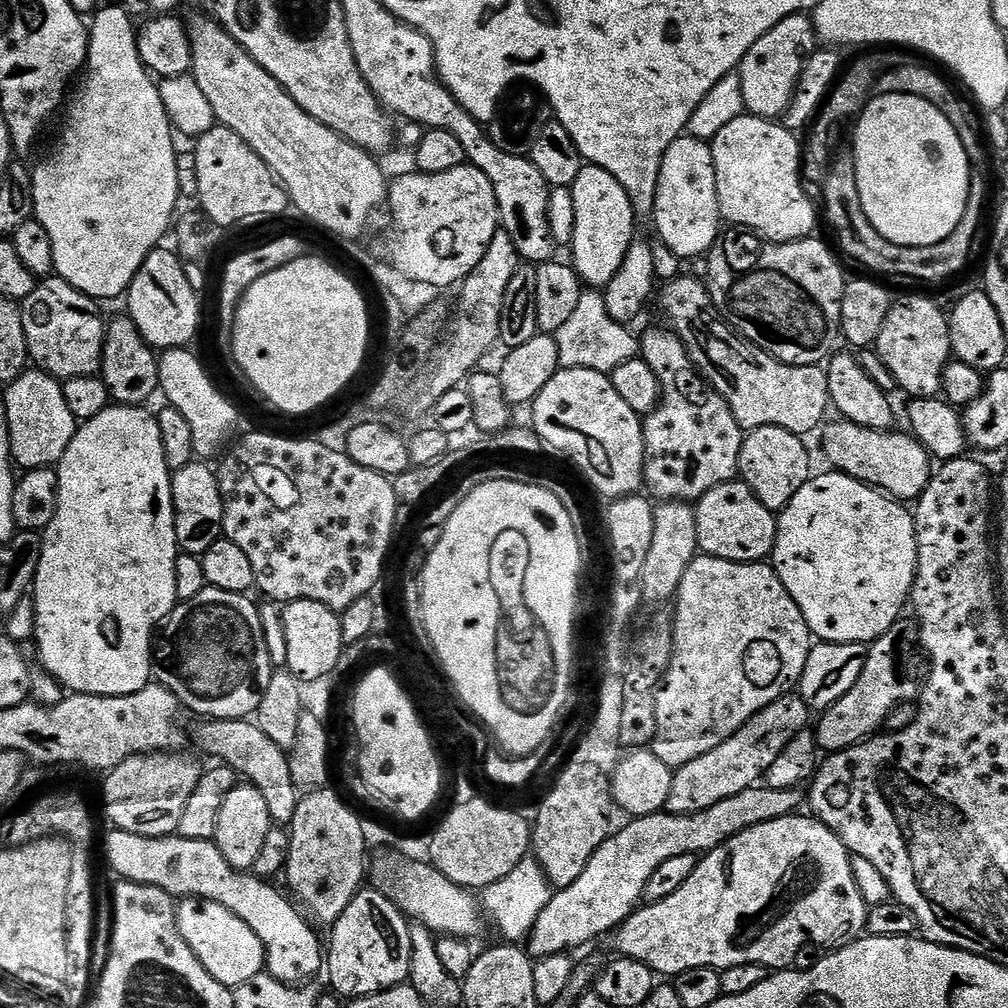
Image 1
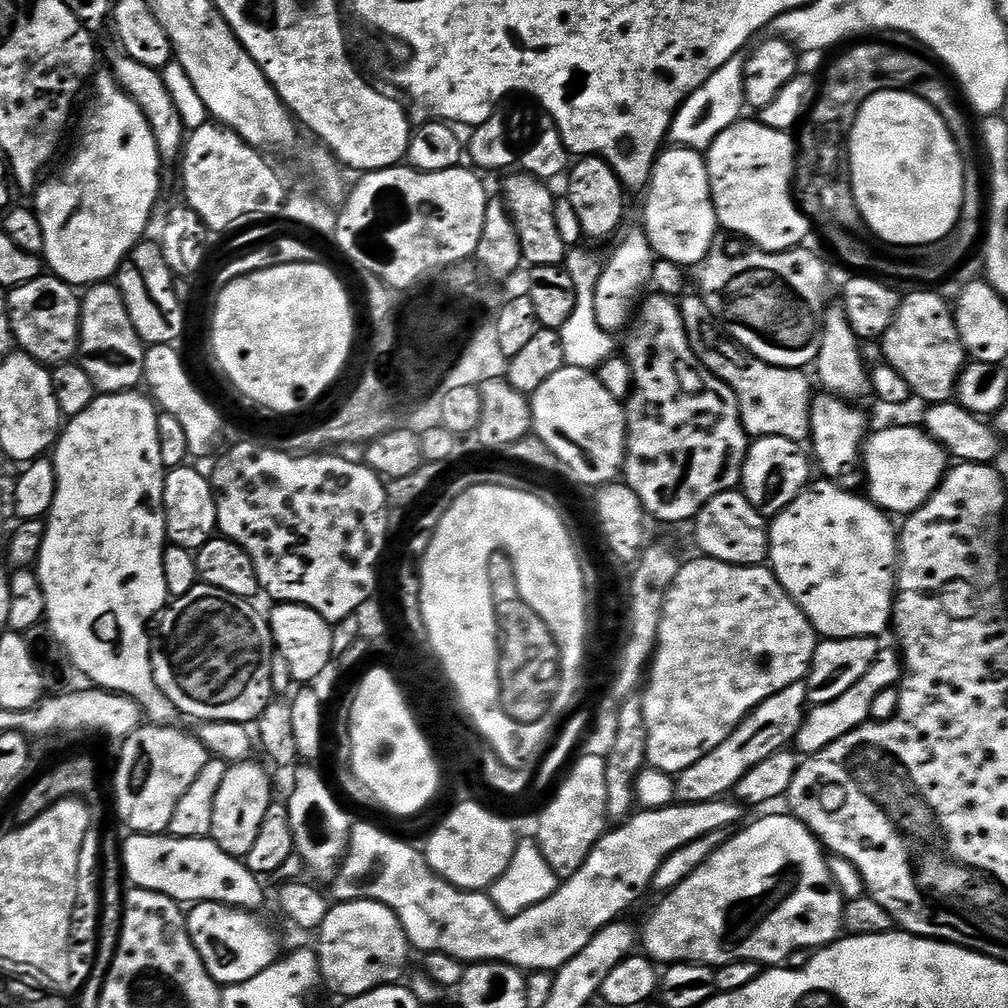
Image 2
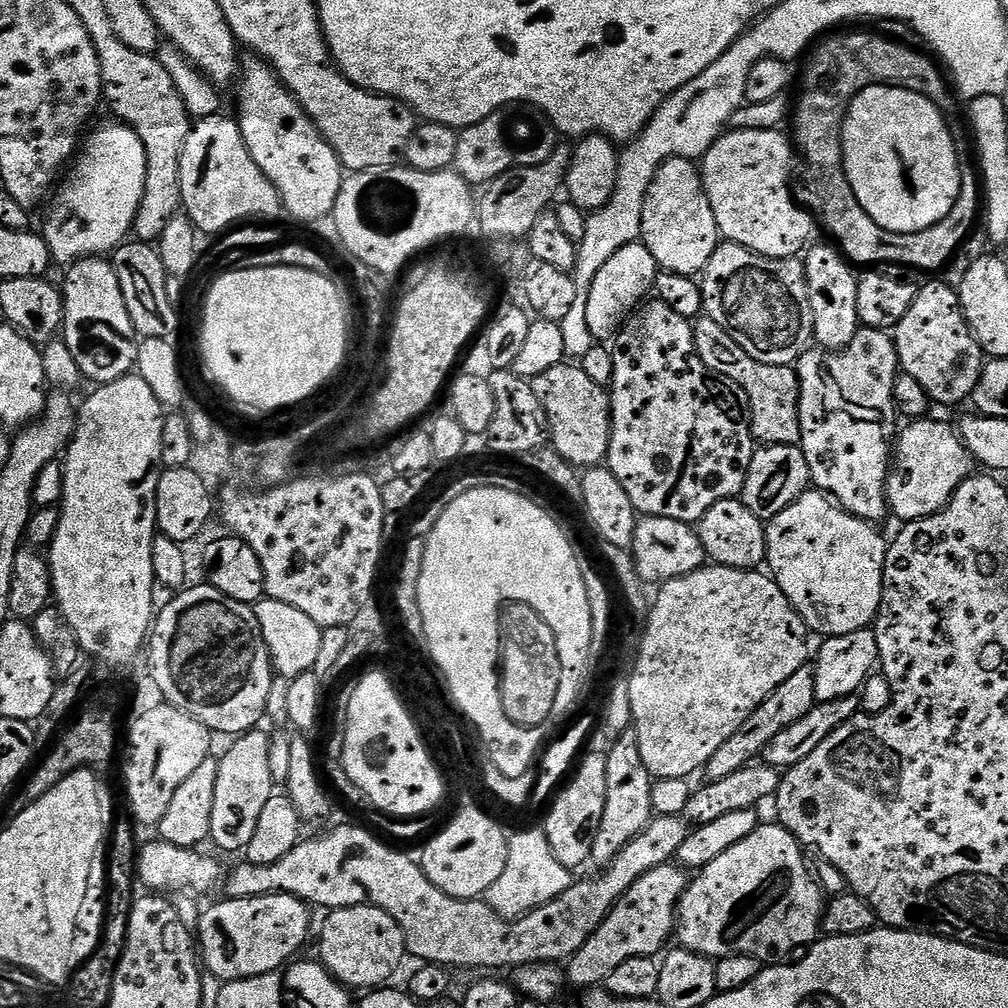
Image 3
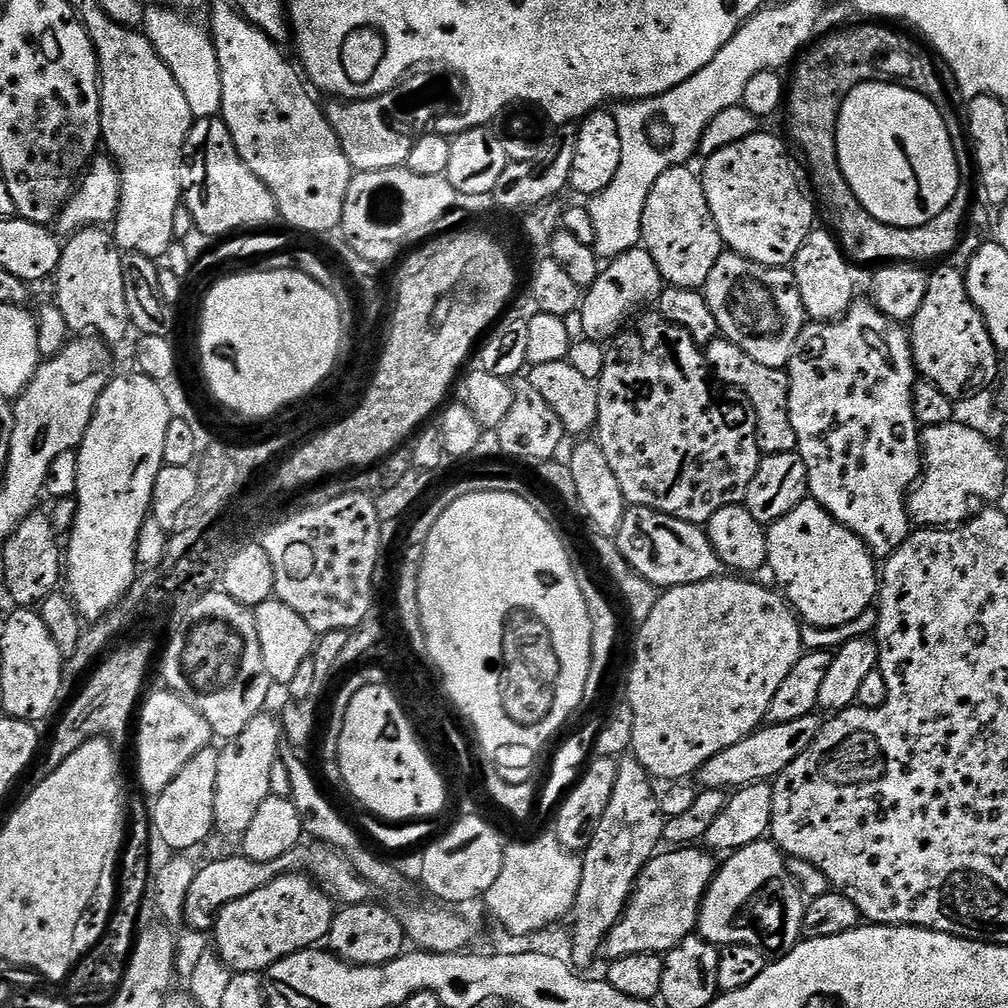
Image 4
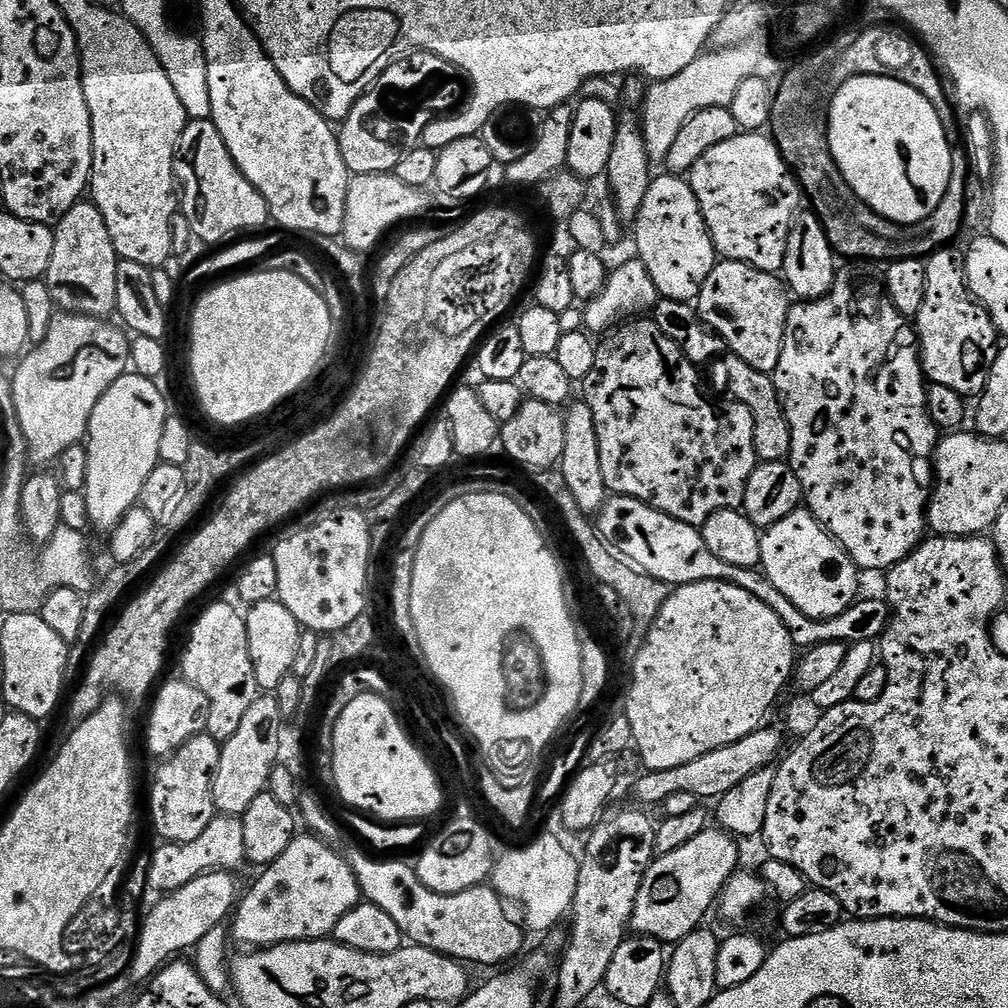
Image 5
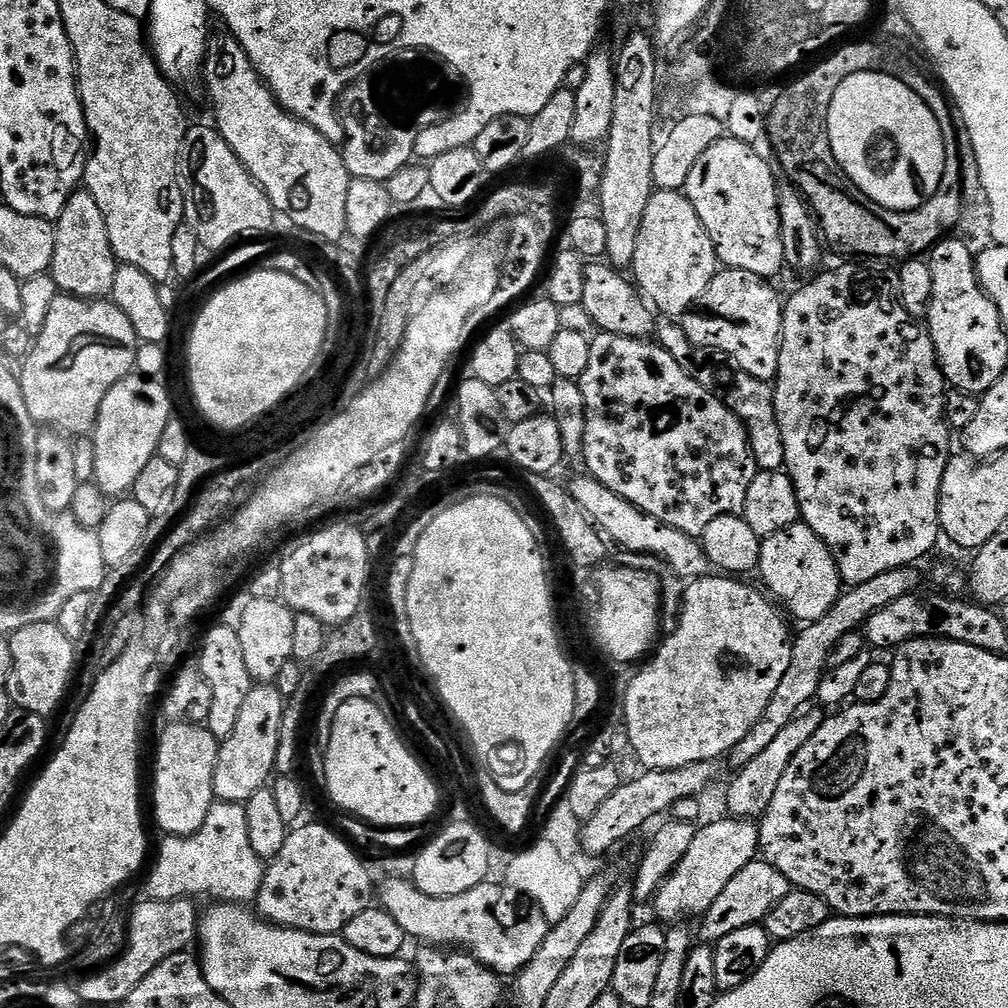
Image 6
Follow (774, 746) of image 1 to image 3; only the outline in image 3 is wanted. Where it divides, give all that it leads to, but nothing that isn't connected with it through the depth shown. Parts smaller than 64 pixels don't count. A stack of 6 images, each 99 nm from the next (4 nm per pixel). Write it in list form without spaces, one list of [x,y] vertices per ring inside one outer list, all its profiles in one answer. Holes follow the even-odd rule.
[[[812,666],[794,670],[794,674],[790,674],[790,678],[786,678],[786,682],[782,682],[782,686],[778,686],[778,690],[769,694],[756,707],[754,714],[750,714],[750,718],[746,718],[746,722],[742,722],[742,726],[738,726],[734,738],[722,742],[718,754],[714,754],[714,758],[710,758],[710,762],[706,765],[707,779],[713,781],[726,778],[728,774],[734,774],[739,768],[753,763],[763,753],[765,746],[778,734],[782,734],[782,730],[786,730],[786,726],[794,726],[794,722],[798,722],[798,718],[806,718],[806,714],[810,714],[810,710],[815,708],[818,703],[814,690],[815,673],[815,667]]]

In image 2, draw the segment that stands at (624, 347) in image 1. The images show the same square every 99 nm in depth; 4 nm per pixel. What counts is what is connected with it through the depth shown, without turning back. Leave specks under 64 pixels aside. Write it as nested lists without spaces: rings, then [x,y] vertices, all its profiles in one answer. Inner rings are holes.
[[[573,247],[564,258],[563,267],[568,269],[570,278],[574,278],[576,301],[570,318],[566,318],[566,322],[558,331],[565,365],[569,368],[596,370],[602,362],[606,362],[606,358],[617,355],[618,340],[613,333],[602,330],[602,326],[598,326],[598,317],[594,315],[594,294],[598,286],[598,278],[604,272],[604,260],[598,253],[584,247]]]

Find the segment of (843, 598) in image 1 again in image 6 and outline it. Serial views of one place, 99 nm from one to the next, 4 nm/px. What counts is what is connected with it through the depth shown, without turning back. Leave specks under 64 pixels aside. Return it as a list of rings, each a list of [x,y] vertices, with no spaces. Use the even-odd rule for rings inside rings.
[[[802,522],[786,526],[786,530],[778,530],[778,534],[767,537],[761,543],[758,576],[764,579],[763,587],[781,605],[784,603],[788,607],[787,615],[797,616],[800,622],[822,618],[834,606],[842,591],[840,571],[826,542],[822,542],[822,538],[818,538],[818,534]]]

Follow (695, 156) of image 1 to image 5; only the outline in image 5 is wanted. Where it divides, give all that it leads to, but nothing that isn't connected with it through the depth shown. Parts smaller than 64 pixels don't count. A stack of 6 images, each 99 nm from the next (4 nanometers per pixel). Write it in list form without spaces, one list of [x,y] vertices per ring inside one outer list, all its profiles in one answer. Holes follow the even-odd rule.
[[[657,175],[646,190],[642,210],[634,221],[636,227],[635,255],[646,266],[654,286],[665,300],[695,301],[700,295],[710,270],[718,262],[716,247],[708,233],[698,198],[684,176]]]

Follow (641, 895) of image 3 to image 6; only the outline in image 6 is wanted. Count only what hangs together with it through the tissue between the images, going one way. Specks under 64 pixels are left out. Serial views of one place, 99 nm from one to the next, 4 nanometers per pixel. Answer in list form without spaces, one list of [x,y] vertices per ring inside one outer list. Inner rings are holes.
[[[723,819],[697,831],[694,843],[690,845],[690,850],[686,850],[682,862],[678,862],[676,869],[664,879],[662,886],[652,897],[650,907],[656,911],[657,921],[684,922],[689,919],[687,916],[703,917],[704,912],[714,906],[718,894],[726,890],[730,878],[734,878],[734,874],[738,874],[742,866],[757,859],[760,851],[759,827],[750,820]]]

